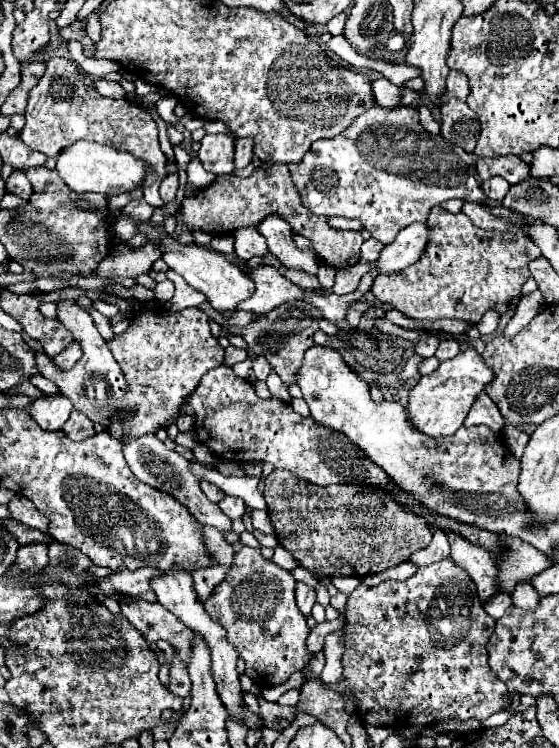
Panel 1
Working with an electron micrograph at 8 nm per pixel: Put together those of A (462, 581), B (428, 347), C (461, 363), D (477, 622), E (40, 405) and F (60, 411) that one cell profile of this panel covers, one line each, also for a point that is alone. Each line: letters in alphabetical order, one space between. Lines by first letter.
A D
B
C
E F

